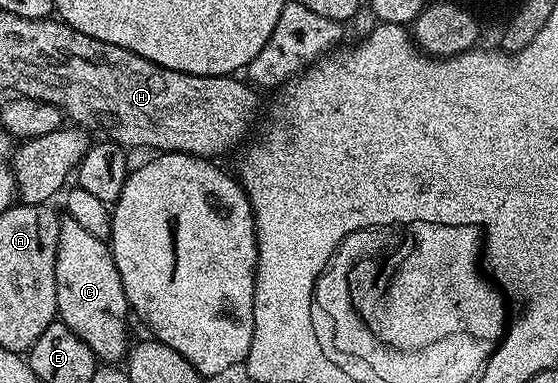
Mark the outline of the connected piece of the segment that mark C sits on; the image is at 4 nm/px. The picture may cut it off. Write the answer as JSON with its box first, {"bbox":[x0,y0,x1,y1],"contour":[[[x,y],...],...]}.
{"bbox":[55,217,129,364],"contour":[[[70,217],[64,218],[59,225],[55,280],[58,318],[66,327],[73,329],[73,333],[77,333],[77,337],[81,337],[89,349],[93,349],[96,360],[118,364],[129,350],[129,308],[125,289],[121,285],[121,273],[110,246],[90,235],[86,229],[81,229],[81,225]]]}

